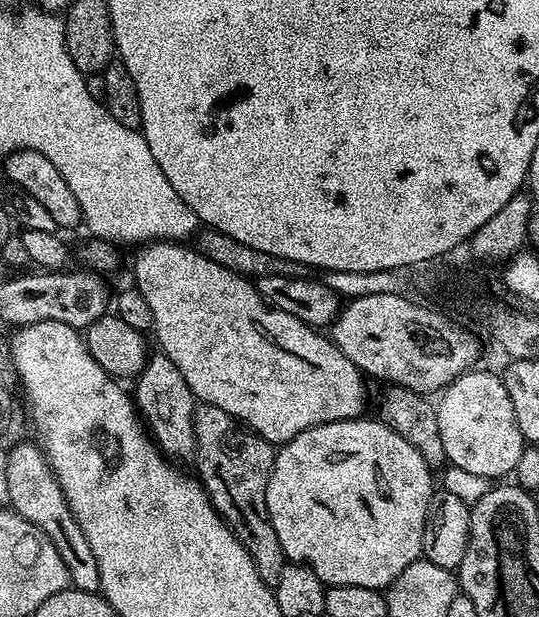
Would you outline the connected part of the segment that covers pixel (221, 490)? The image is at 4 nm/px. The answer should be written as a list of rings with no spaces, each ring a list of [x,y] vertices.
[[[198,404],[194,409],[194,426],[193,457],[198,458],[196,474],[200,485],[206,489],[210,503],[218,515],[226,521],[240,544],[244,544],[248,556],[252,556],[252,564],[256,564],[260,580],[273,588],[280,580],[280,572],[284,572],[288,565],[284,548],[280,548],[280,536],[276,536],[276,528],[272,528],[266,503],[266,489],[270,469],[274,466],[275,447],[228,416],[224,408]]]

